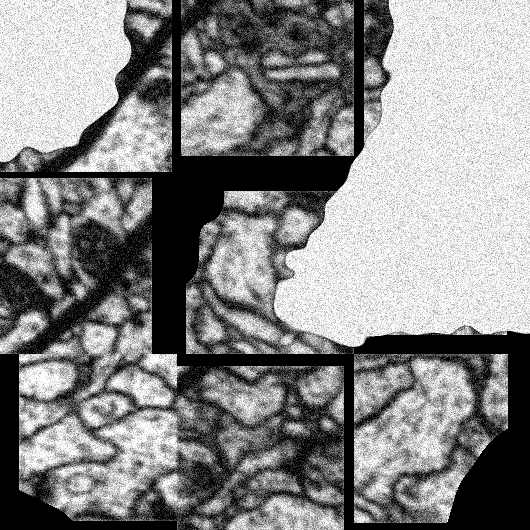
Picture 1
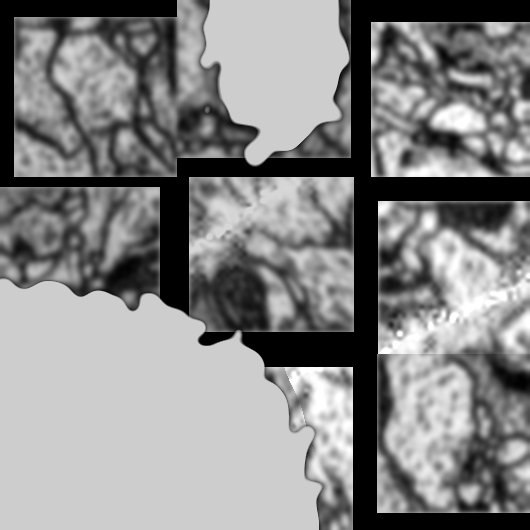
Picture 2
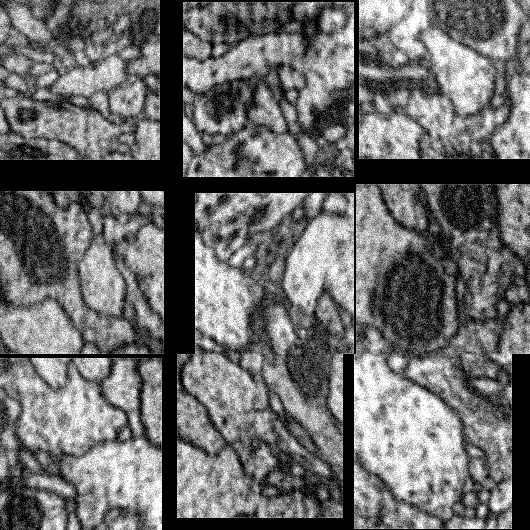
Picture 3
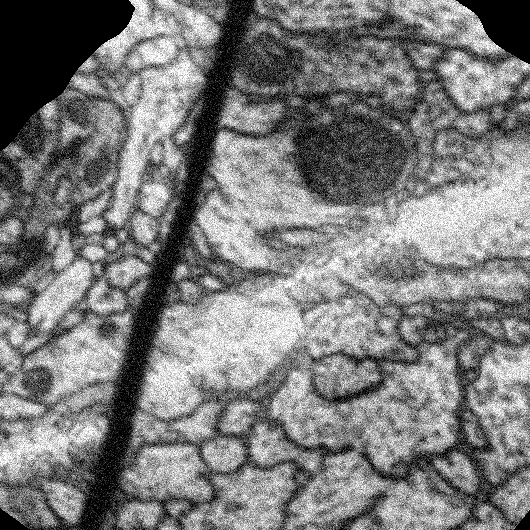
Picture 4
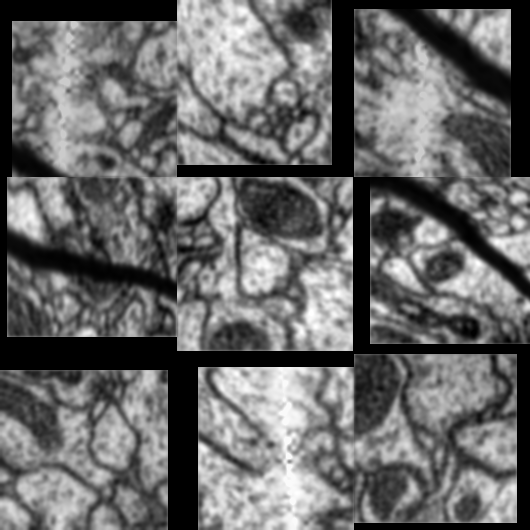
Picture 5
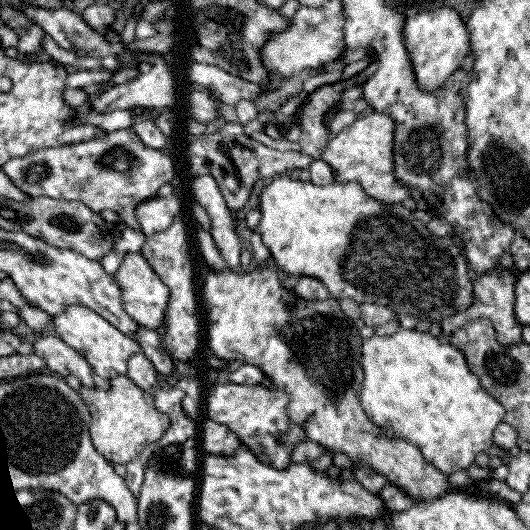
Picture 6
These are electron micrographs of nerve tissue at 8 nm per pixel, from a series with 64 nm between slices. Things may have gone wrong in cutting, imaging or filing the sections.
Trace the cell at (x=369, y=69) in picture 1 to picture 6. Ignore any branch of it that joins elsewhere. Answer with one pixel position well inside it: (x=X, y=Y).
(x=246, y=375)

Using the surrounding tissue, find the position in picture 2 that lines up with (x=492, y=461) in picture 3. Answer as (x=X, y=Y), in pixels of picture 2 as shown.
(x=499, y=424)

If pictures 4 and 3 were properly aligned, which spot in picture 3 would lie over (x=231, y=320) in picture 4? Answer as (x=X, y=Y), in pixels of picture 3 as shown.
(x=228, y=297)

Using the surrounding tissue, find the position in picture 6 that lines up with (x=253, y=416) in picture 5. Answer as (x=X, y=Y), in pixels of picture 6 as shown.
(x=221, y=423)

